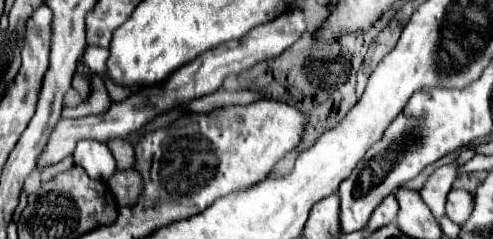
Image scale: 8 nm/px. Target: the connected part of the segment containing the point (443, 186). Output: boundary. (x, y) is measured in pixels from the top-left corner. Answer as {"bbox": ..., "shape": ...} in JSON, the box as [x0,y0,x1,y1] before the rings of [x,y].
{"bbox":[419,163,459,219],"shape":[[[449,163],[445,167],[439,167],[429,181],[423,185],[423,189],[419,191],[423,201],[429,205],[431,213],[441,219],[445,215],[445,201],[447,201],[447,193],[453,187],[453,181],[457,179],[457,171],[459,165],[457,163]]]}

